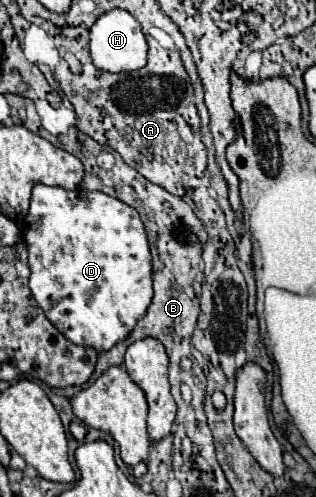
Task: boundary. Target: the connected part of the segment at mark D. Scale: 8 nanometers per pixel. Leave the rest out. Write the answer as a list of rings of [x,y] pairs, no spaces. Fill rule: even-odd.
[[[35,185],[23,235],[29,249],[29,289],[47,319],[71,343],[107,351],[133,331],[153,297],[149,243],[135,209],[99,191],[65,191],[61,187]]]

